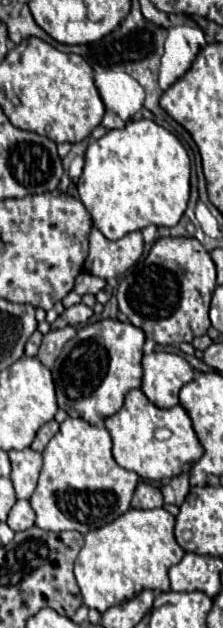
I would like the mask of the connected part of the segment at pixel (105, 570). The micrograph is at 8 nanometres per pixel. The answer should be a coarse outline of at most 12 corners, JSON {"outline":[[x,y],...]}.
{"outline":[[130,508],[84,536],[74,576],[106,612],[168,592],[176,518]]}

